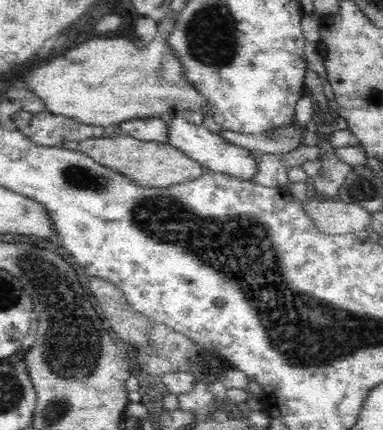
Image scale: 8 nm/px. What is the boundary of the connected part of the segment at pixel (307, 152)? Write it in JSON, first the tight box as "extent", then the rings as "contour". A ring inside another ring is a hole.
{"extent":[250,143,320,187],"contour":[[[314,143],[303,144],[300,149],[284,154],[263,154],[258,161],[256,175],[250,181],[266,187],[284,187],[288,183],[288,169],[304,165],[320,157],[320,149]]]}

